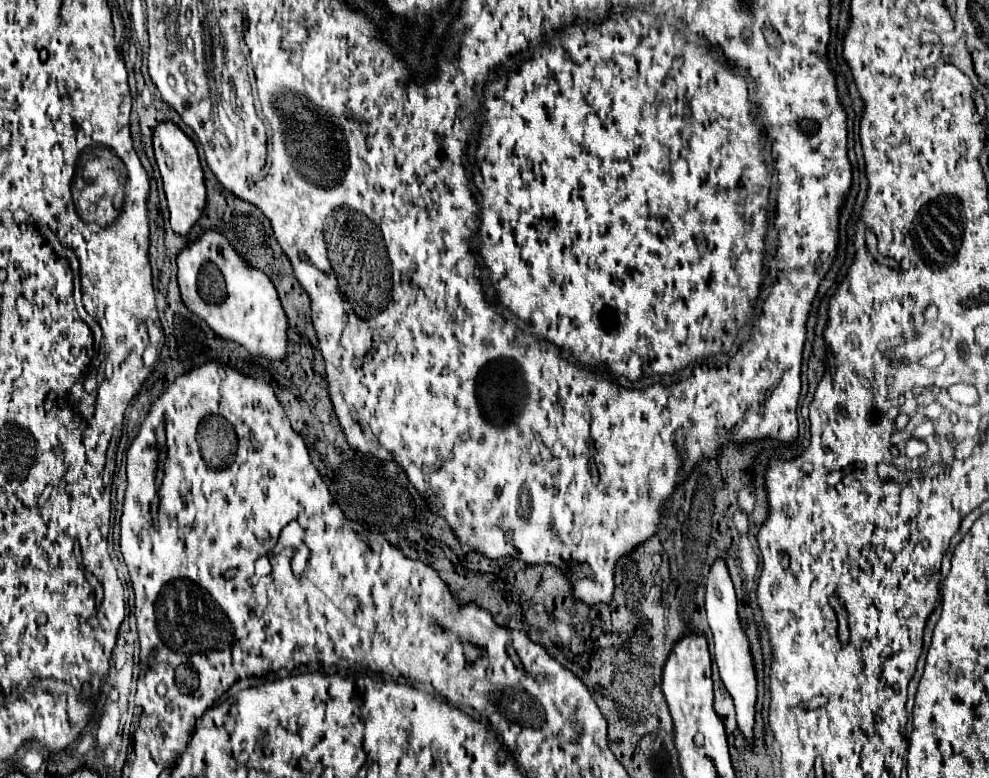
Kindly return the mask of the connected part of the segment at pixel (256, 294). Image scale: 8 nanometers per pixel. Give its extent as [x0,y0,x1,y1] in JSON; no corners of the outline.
[177,232,289,362]

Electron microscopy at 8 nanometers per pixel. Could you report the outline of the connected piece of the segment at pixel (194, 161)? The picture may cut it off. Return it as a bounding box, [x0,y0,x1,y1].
[153,122,207,236]

